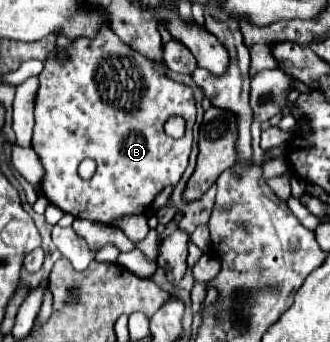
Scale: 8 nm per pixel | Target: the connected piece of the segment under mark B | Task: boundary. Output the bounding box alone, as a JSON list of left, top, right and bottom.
[32,26,196,224]

